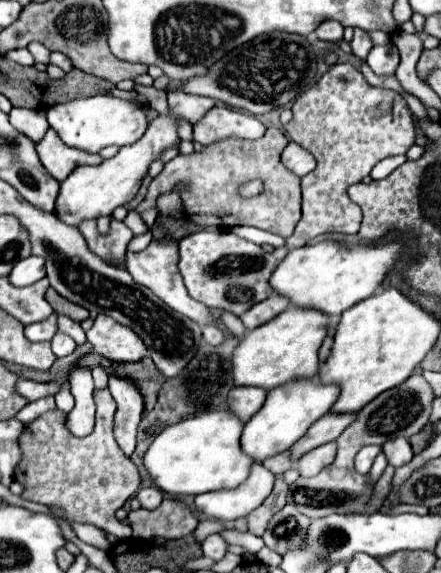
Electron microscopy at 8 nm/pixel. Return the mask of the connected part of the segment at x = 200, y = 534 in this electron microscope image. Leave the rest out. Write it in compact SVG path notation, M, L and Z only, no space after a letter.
M202 520L200 524L198 524L198 528L196 528L196 538L202 542L208 534L212 534L212 532L222 532L224 530L224 524L222 522L218 522L218 520Z

